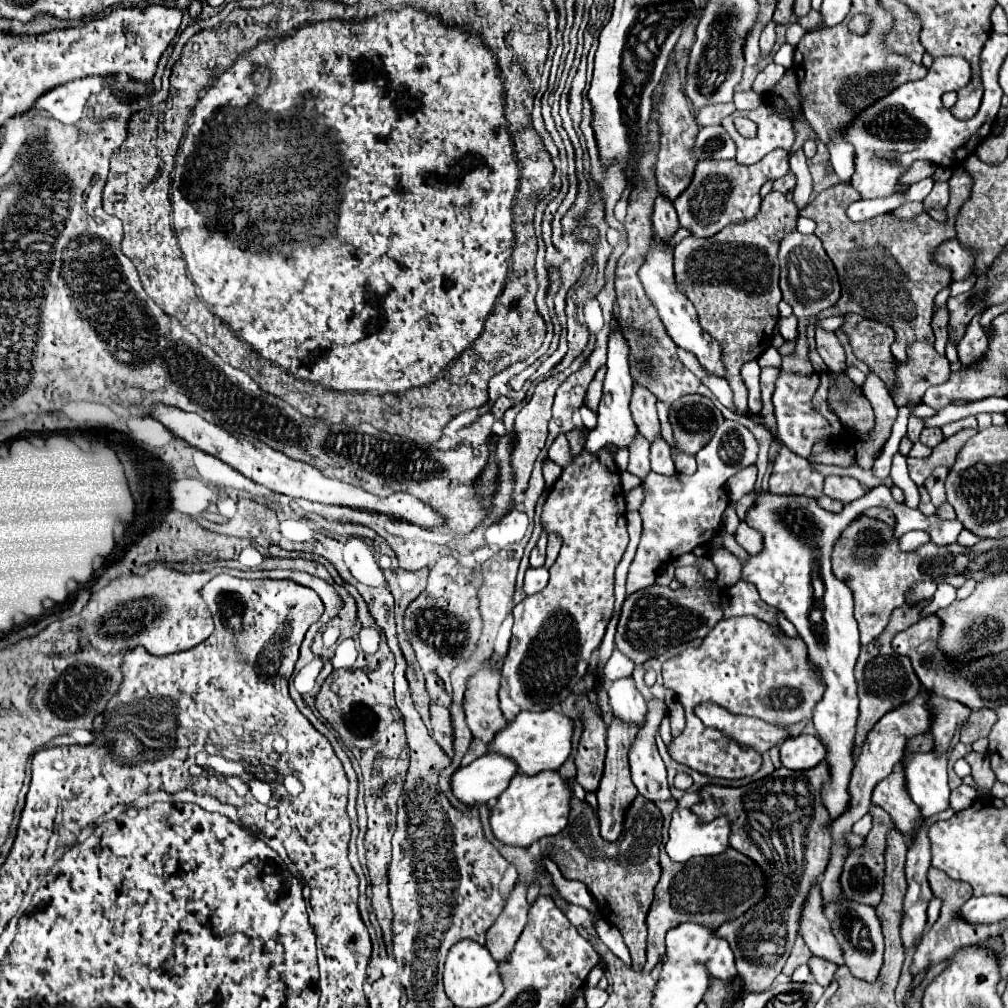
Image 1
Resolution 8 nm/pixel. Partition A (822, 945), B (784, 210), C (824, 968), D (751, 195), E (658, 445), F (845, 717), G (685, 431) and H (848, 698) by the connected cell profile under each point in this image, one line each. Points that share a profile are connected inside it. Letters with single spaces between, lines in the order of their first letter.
A
B
C
D
E
F H
G

